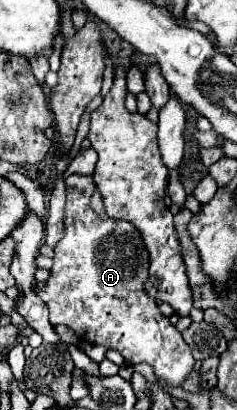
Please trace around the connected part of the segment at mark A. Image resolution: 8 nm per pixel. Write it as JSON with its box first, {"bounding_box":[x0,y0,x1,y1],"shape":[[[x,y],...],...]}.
{"bounding_box":[35,174,193,386],"shape":[[[73,174],[65,178],[67,182],[67,200],[65,200],[65,234],[55,246],[51,274],[43,286],[35,286],[35,294],[49,308],[49,322],[53,326],[65,324],[69,326],[81,340],[91,344],[103,344],[117,350],[129,364],[147,362],[155,374],[167,382],[169,386],[181,386],[183,380],[193,370],[191,348],[183,340],[181,332],[169,322],[167,316],[159,312],[157,302],[147,294],[145,282],[149,280],[149,254],[139,238],[135,226],[125,220],[99,218],[95,210],[91,210],[91,194],[95,192],[93,178]]]}

